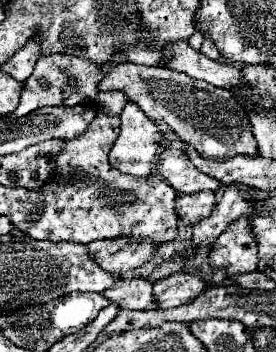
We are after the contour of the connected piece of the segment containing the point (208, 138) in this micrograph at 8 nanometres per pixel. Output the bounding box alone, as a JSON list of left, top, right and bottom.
[99,62,257,160]

